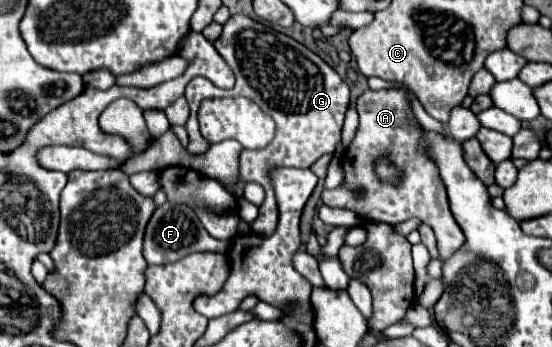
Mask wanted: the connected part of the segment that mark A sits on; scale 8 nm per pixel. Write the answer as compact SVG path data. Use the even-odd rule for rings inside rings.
M399 87L381 91L369 89L357 99L357 113L359 127L355 139L341 159L343 183L337 189L323 191L323 203L329 207L355 211L361 221L381 221L395 225L417 217L433 229L439 257L451 257L463 245L465 235L449 211L449 199L443 187L443 179L439 179L439 169L435 167L435 161L427 155L427 151L423 151L423 127L419 125L411 109L409 93ZM379 155L387 155L387 159L391 159L391 165L401 171L399 185L383 183L383 179L375 175L375 163Z

